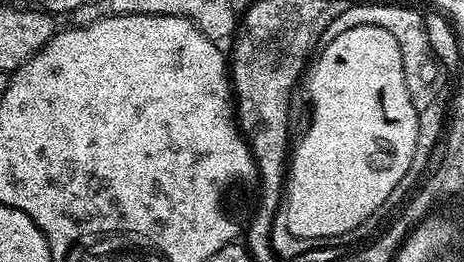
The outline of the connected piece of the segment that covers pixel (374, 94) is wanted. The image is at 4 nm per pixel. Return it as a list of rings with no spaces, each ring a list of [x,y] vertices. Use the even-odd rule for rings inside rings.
[[[360,25],[356,29],[348,29],[348,33],[340,33],[336,41],[325,44],[317,52],[316,62],[309,68],[308,79],[309,75],[310,103],[314,106],[314,112],[310,115],[310,124],[302,140],[299,143],[297,140],[288,163],[284,208],[288,230],[296,233],[296,237],[320,237],[330,241],[356,229],[356,225],[372,217],[372,213],[388,201],[388,193],[396,189],[400,177],[408,173],[412,153],[416,153],[419,108],[416,100],[408,97],[408,85],[404,85],[404,65],[400,61],[400,45],[396,45],[388,29]]]

